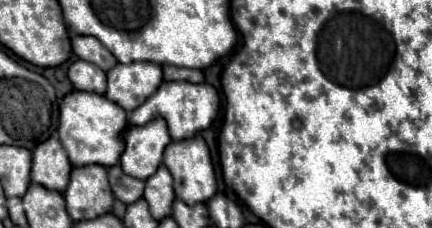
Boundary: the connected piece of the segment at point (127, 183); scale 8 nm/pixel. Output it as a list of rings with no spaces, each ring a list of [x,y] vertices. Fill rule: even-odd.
[[[114,165],[108,169],[108,177],[110,177],[110,187],[116,199],[120,199],[122,203],[134,203],[136,199],[142,197],[144,193],[144,183],[140,183],[140,179],[132,179],[130,175],[124,175],[120,171],[120,165]]]

